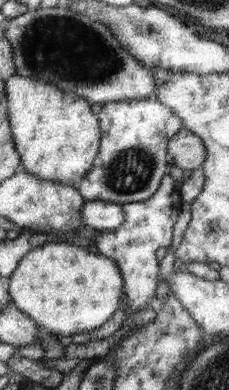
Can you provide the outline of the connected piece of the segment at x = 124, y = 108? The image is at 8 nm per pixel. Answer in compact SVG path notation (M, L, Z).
M137 98L121 102L103 103L99 112L101 123L100 154L97 155L93 168L77 185L79 192L87 201L102 200L115 204L145 202L159 191L170 165L168 144L177 132L186 128L183 119L174 110L161 103L157 98Z

